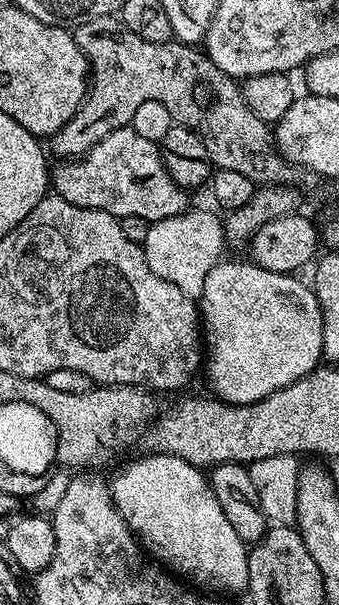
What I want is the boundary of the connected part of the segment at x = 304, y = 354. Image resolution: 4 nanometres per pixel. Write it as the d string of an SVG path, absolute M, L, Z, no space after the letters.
M220 260L216 266L205 276L205 288L201 299L201 330L205 335L205 374L207 370L207 382L212 386L214 397L233 406L249 404L293 384L297 379L310 374L312 370L320 365L323 358L323 313L319 307L319 301L315 295L314 289L303 282L298 282L295 274L278 274L269 272L265 268L255 265L250 260L244 262L227 262Z

